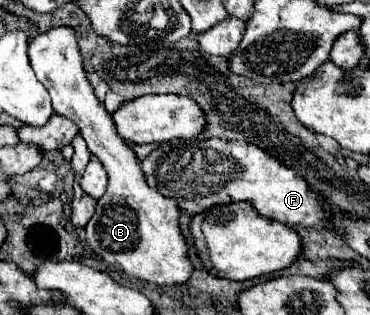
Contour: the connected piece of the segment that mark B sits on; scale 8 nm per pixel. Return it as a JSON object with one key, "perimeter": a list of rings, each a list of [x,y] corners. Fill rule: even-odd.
{"perimeter":[[[53,27],[39,33],[29,43],[29,59],[37,79],[47,87],[55,113],[67,115],[79,125],[81,137],[87,141],[89,151],[103,163],[109,185],[105,195],[97,201],[95,215],[85,227],[87,243],[107,263],[119,265],[127,275],[155,283],[155,285],[181,285],[193,275],[193,263],[187,255],[187,241],[179,227],[179,207],[175,199],[151,189],[145,181],[141,161],[133,149],[119,137],[111,113],[95,97],[87,79],[81,49],[71,27]]]}

